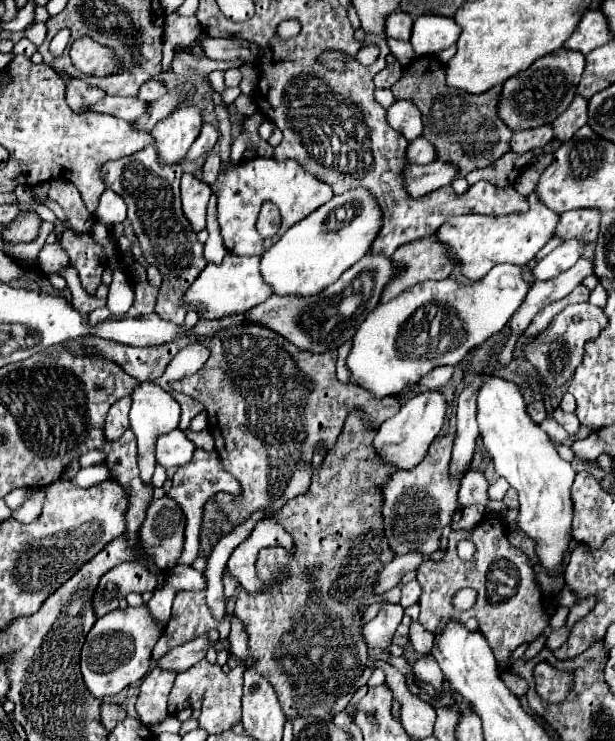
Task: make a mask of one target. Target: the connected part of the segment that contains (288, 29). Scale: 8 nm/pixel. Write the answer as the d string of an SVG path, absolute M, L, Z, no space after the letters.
M296 19L282 21L282 23L278 25L278 31L276 31L276 35L278 35L280 39L290 39L290 37L296 37L298 33L300 33L300 21L296 21Z

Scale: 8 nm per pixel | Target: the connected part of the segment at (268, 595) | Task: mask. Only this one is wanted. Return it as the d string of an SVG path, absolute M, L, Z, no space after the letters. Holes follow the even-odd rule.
M358 409L346 417L336 445L328 451L318 471L312 473L310 489L304 495L294 497L274 515L276 523L292 535L294 551L290 553L282 547L262 549L256 561L256 575L268 587L256 593L240 589L236 595L234 613L242 619L250 635L248 651L254 659L252 665L244 659L236 659L236 665L264 675L278 693L282 709L290 719L296 719L298 715L312 715L332 721L330 709L334 701L348 695L366 669L368 647L364 641L364 621L358 607L374 597L374 585L382 567L394 559L394 551L384 535L382 487L398 471L398 467L384 463L374 451L372 441L376 431L378 429L362 419ZM280 573L284 573L284 579L278 579Z

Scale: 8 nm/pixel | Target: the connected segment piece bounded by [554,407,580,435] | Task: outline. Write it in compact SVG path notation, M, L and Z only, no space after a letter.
M558 407L554 409L554 419L570 433L570 435L576 435L580 431L580 421L574 413L562 413Z

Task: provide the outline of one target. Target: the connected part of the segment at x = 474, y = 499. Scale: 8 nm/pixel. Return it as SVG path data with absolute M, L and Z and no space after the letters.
M470 469L462 483L460 483L460 491L458 491L458 501L462 507L470 507L470 505L488 505L488 479L484 477L482 471L478 469Z

